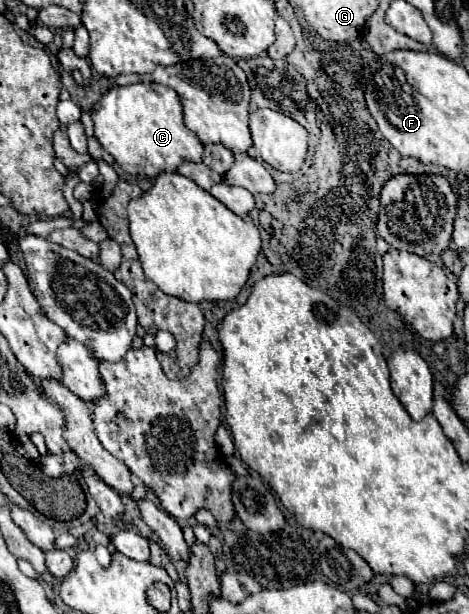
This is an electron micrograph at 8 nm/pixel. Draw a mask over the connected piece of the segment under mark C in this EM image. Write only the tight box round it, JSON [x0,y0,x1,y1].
[93,84,203,178]

